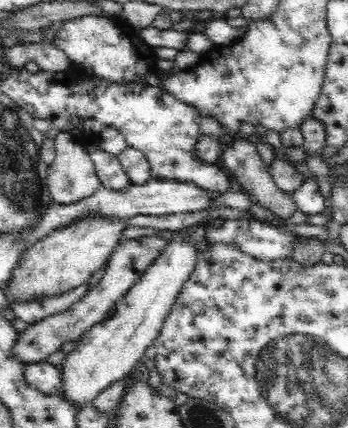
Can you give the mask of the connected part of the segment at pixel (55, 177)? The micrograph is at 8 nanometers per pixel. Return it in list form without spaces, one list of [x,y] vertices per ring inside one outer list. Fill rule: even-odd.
[[[59,132],[53,138],[53,144],[55,156],[46,170],[46,189],[49,189],[53,203],[70,205],[92,196],[98,188],[103,187],[94,162],[78,141],[66,132]]]

